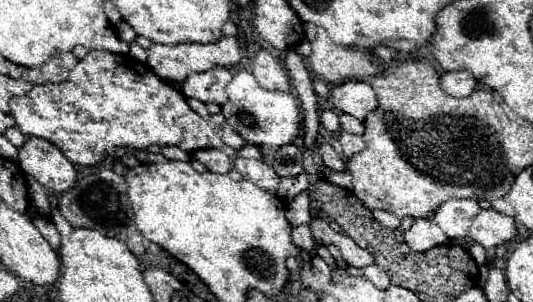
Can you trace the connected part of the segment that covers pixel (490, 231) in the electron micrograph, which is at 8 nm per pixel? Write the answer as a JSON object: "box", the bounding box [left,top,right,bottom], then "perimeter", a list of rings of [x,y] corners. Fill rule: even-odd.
{"box":[469,208,517,248],"perimeter":[[[495,208],[481,210],[469,230],[469,238],[473,242],[479,242],[483,248],[493,248],[493,246],[505,244],[515,234],[517,234],[515,220],[507,214],[497,212]]]}

